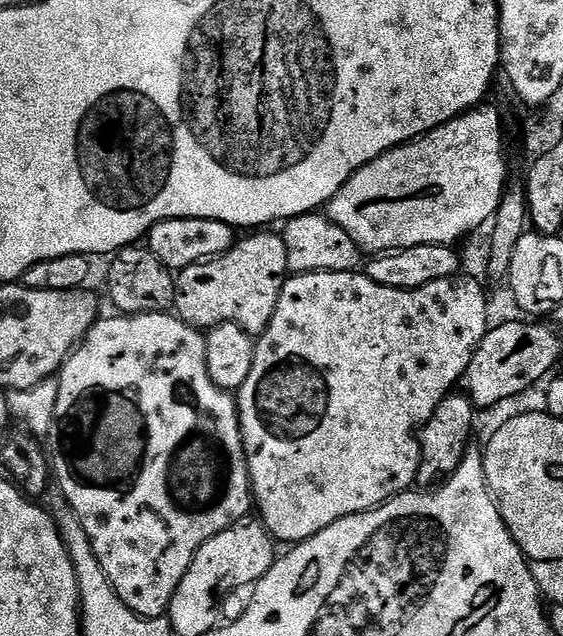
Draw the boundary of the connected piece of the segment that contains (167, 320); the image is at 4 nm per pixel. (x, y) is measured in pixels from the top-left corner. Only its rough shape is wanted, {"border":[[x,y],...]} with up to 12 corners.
{"border":[[171,312],[59,369],[54,483],[117,598],[168,615],[252,511],[236,397]]}

